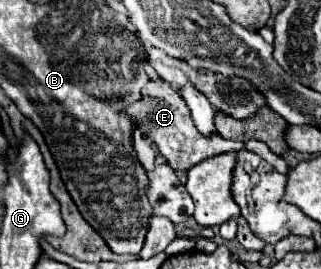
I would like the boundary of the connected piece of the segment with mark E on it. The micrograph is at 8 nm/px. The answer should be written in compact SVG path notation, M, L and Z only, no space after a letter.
M163 81L149 83L143 89L143 99L133 103L131 107L127 107L127 113L133 117L137 127L141 127L145 131L145 135L155 141L161 155L167 159L167 163L175 171L187 171L193 165L197 165L199 161L213 157L213 155L245 149L245 143L241 143L241 141L229 141L229 139L223 139L221 135L213 135L211 139L207 139L205 135L201 135L189 115L185 101L179 97L179 93L169 83L163 83Z

